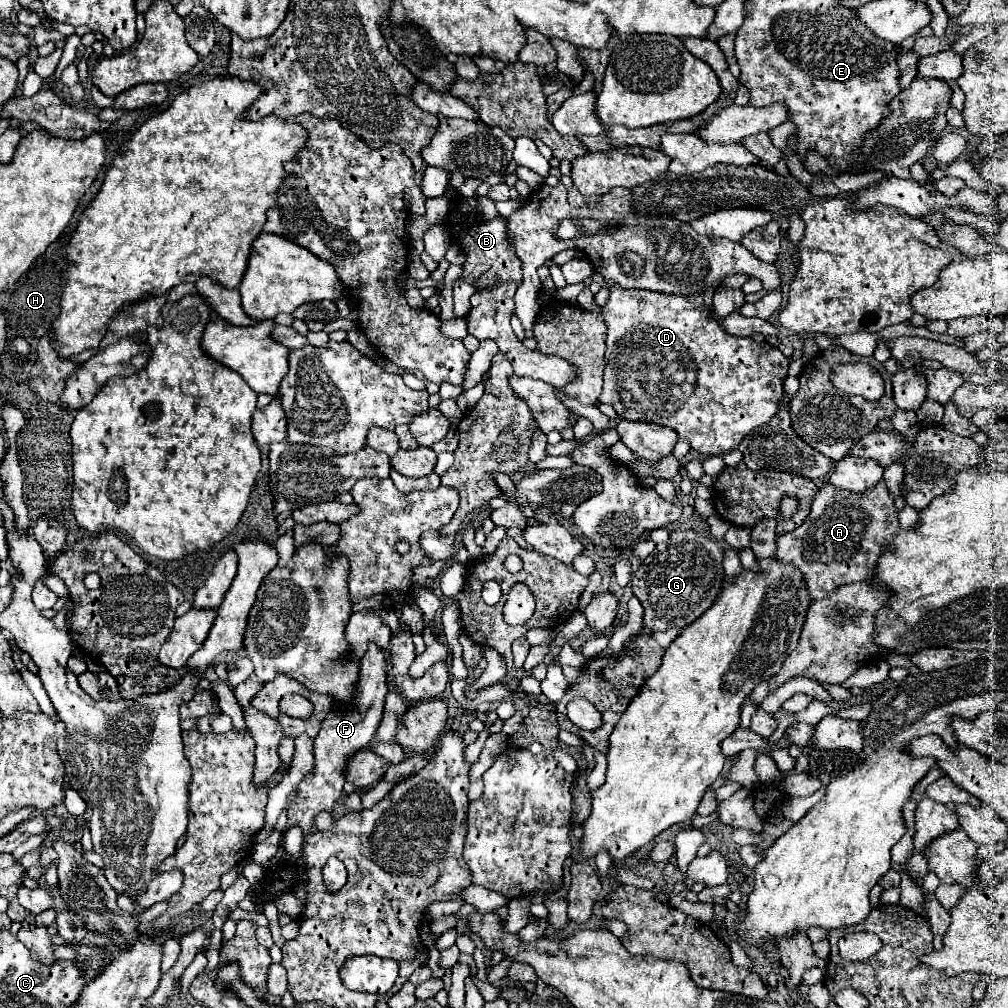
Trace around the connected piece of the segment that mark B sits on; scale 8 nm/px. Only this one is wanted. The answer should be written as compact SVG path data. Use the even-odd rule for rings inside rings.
M449 185L445 191L445 197L449 201L449 213L447 213L447 225L449 225L449 233L453 237L453 241L461 247L463 255L465 255L465 263L463 263L463 273L461 273L461 281L477 287L477 291L471 297L471 311L467 315L467 329L473 337L477 337L479 341L483 339L493 339L499 345L499 351L509 359L509 363L515 369L515 375L519 377L531 377L531 379L539 379L545 383L555 385L557 389L563 387L563 383L567 383L567 379L575 377L575 369L559 357L553 355L539 355L537 351L531 351L527 347L523 347L523 343L515 337L509 319L515 311L515 303L513 303L513 295L523 279L523 269L521 269L521 261L515 255L515 247L513 247L513 239L509 237L509 229L507 229L507 219L503 215L497 215L495 219L487 221L481 215L469 215L461 211L461 199L457 195L451 195L453 187Z

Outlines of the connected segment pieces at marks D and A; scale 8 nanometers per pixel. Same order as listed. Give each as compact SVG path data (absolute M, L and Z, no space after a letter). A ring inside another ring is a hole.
M607 283L607 287L611 297L601 311L607 325L605 387L599 401L613 405L621 419L671 427L691 449L703 455L723 455L737 449L747 431L767 423L775 415L783 395L789 359L769 343L729 335L711 317L711 303L717 289L707 289L699 295L667 295L645 289L621 289L613 283Z
M879 481L871 491L859 495L825 485L817 491L811 513L803 525L787 535L779 535L775 559L789 563L803 573L811 599L825 599L841 585L869 581L875 575L879 557L893 549L891 541L899 529L897 511L885 481Z

